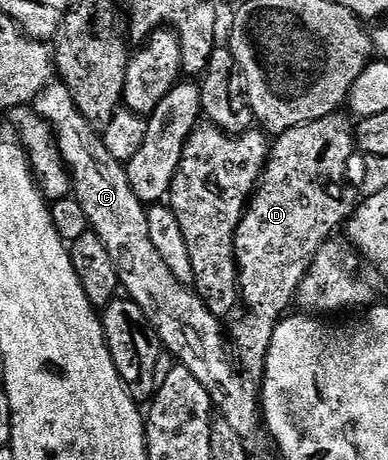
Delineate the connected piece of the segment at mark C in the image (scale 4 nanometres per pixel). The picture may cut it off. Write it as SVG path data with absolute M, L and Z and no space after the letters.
M60 81L53 82L36 98L46 101L46 97L50 97L50 105L46 105L43 118L50 123L62 158L71 170L73 196L82 206L84 215L88 216L91 232L104 243L111 256L119 286L152 323L163 348L192 372L208 391L211 406L217 414L231 424L243 441L253 443L262 432L260 403L255 392L253 395L247 389L232 367L221 318L213 315L189 286L180 284L160 253L155 251L149 234L147 208L134 193L125 164L108 151L97 128L80 114L66 85Z

